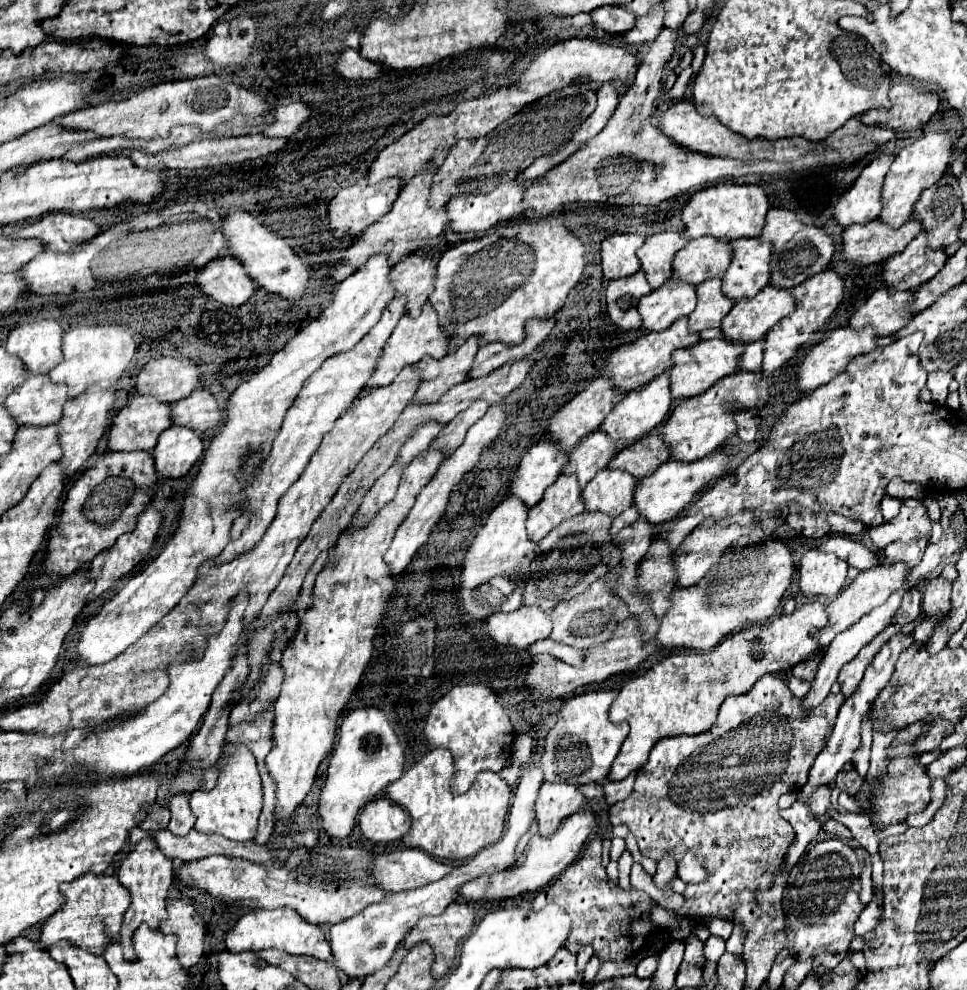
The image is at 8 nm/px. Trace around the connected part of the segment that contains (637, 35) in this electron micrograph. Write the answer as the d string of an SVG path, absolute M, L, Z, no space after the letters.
M656 8L656 12L650 12L642 18L636 18L634 22L634 28L626 30L622 34L624 42L626 44L644 44L644 42L652 42L658 34L658 30L662 30L662 24L664 24L664 10L662 8Z

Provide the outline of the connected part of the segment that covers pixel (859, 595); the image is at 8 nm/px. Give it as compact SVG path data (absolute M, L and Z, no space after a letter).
M882 564L882 566L872 566L866 572L860 572L858 578L852 584L848 584L846 590L842 590L842 594L838 594L838 598L834 598L830 602L830 622L818 632L818 638L822 638L822 650L826 650L826 646L832 642L832 638L838 632L846 630L854 622L858 622L858 618L868 614L872 608L876 608L882 602L886 602L886 598L894 590L898 590L898 586L902 586L902 582L906 582L906 574L908 574L908 570L902 564L894 564L894 566Z

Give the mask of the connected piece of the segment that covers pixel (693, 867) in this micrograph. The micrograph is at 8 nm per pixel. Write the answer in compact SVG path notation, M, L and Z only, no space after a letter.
M688 850L684 854L684 858L678 862L678 878L682 878L686 884L690 882L704 882L708 880L708 870L698 862L696 854L692 850Z

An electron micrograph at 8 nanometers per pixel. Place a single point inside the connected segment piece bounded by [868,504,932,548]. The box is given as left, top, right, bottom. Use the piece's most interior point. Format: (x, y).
(911, 523)

